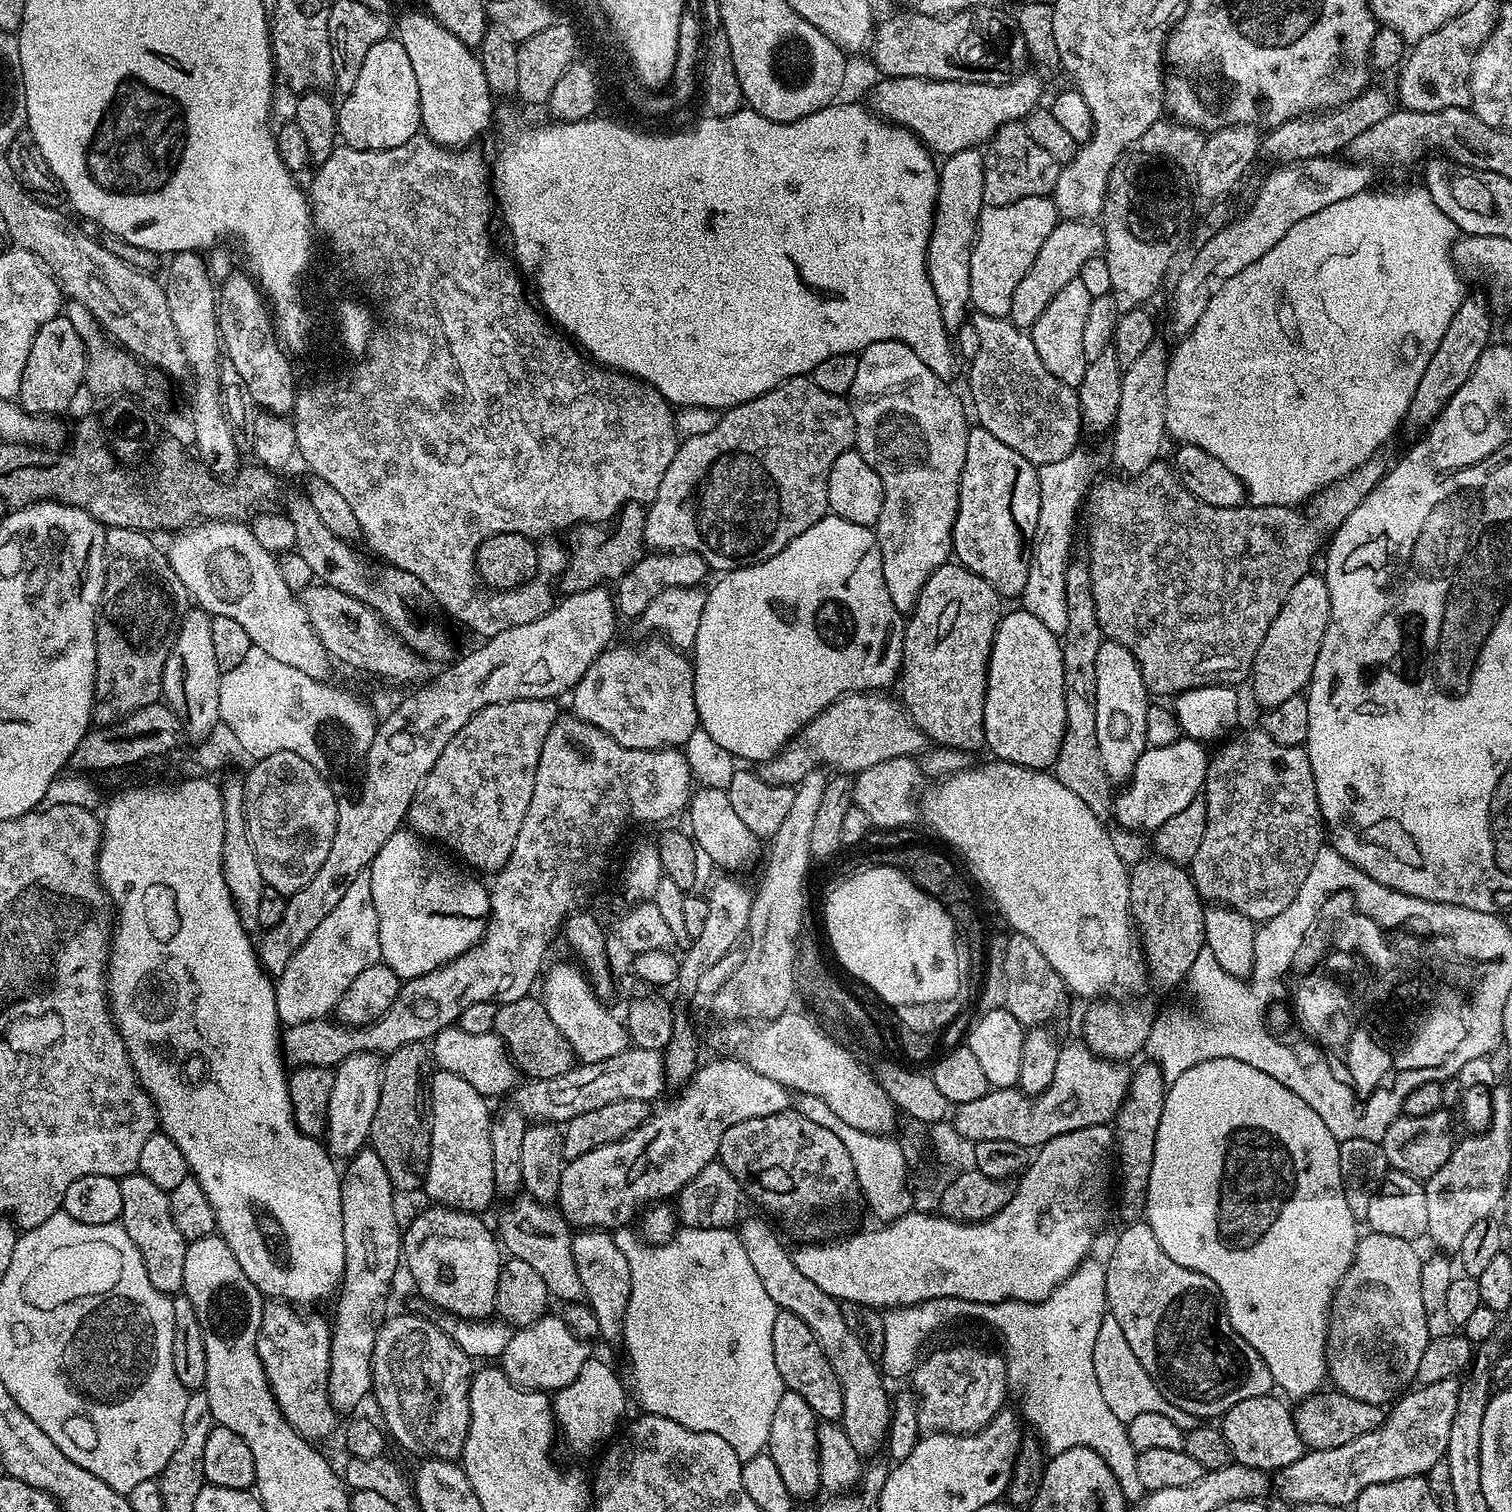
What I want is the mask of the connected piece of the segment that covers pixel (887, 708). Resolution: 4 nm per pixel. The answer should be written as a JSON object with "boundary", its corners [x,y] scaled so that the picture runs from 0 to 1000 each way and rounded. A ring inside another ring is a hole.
{"boundary":[[[581,457],[565,458],[556,461],[551,466],[547,466],[527,487],[524,487],[519,493],[517,497],[513,498],[510,503],[502,506],[501,513],[510,519],[526,520],[533,514],[533,512],[536,512],[540,509],[553,508],[550,509],[556,512],[565,512],[581,504],[586,504],[589,501],[608,500],[612,495],[611,485],[604,479],[603,474],[601,473],[595,462],[589,463],[589,461],[585,460],[587,459],[583,459]]]}

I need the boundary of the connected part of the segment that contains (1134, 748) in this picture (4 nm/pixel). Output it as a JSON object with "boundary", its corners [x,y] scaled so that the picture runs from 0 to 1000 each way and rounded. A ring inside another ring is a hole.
{"boundary":[[[732,422],[728,423],[724,437],[725,450],[726,450],[726,464],[725,465],[726,497],[729,499],[729,507],[731,509],[733,517],[745,517],[749,514],[750,507],[758,494],[757,486],[761,458],[757,452],[755,443],[750,433],[747,433],[745,427]]]}

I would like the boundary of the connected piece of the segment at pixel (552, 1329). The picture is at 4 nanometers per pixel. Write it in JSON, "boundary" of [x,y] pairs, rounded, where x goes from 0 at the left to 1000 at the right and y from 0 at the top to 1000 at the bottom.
{"boundary":[[[360,869],[350,878],[341,878],[337,885],[337,890],[329,898],[330,904],[343,918],[350,918],[352,921],[367,922],[371,918],[377,917],[382,907],[390,898],[390,887],[383,886],[374,877],[370,870]]]}

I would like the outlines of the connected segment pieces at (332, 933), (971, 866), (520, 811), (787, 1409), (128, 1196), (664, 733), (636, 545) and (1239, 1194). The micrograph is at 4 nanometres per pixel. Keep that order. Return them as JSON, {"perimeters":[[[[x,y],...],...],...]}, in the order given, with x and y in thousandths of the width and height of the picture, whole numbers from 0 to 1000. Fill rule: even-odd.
{"perimeters":[[[[243,576],[237,578],[231,586],[229,586],[229,591],[224,596],[224,599],[213,607],[213,610],[208,614],[208,618],[202,620],[200,626],[196,629],[194,634],[187,642],[187,644],[182,649],[183,667],[186,678],[192,679],[197,676],[205,676],[219,673],[222,669],[226,657],[229,657],[231,649],[239,644],[245,639],[252,637],[251,621],[250,620],[250,602],[247,602],[247,591],[245,591],[245,581]]],[[[655,504],[656,505],[653,505],[651,508],[647,508],[647,507],[644,507],[638,509],[637,511],[631,511],[630,513],[626,515],[622,515],[621,518],[618,520],[620,521],[616,521],[614,524],[612,523],[610,526],[610,542],[612,542],[612,544],[614,545],[615,547],[617,548],[618,550],[620,550],[620,552],[622,553],[623,555],[625,556],[626,558],[628,558],[628,560],[630,561],[631,563],[633,563],[634,565],[638,568],[637,573],[639,575],[640,573],[640,579],[642,580],[644,583],[646,582],[647,584],[649,585],[649,587],[651,587],[652,589],[656,592],[656,595],[657,597],[661,600],[661,603],[664,605],[664,608],[667,611],[672,611],[671,612],[671,615],[679,620],[681,620],[681,623],[684,623],[684,626],[687,626],[689,628],[689,631],[692,631],[693,632],[693,636],[694,636],[694,639],[697,639],[697,642],[700,642],[700,644],[702,647],[704,647],[704,654],[707,657],[709,656],[712,659],[722,659],[720,660],[743,660],[745,656],[754,656],[757,653],[757,650],[760,650],[761,644],[757,636],[757,631],[755,629],[755,625],[753,621],[753,617],[749,610],[749,600],[747,599],[747,586],[746,585],[746,577],[747,576],[747,572],[745,571],[743,572],[743,569],[741,567],[741,563],[738,562],[738,558],[735,556],[735,553],[734,551],[730,548],[731,543],[728,542],[728,540],[725,540],[724,538],[724,536],[721,536],[721,533],[718,533],[718,530],[716,530],[716,528],[713,528],[713,525],[710,525],[709,523],[705,522],[705,520],[702,520],[702,517],[700,517],[700,515],[693,509],[688,509],[687,508],[677,508],[676,507],[673,507],[673,505],[668,505],[666,504]]],[[[367,462],[341,463],[321,467],[313,472],[313,475],[311,475],[311,478],[308,478],[298,491],[295,491],[295,496],[290,499],[290,504],[287,504],[284,512],[282,512],[279,520],[274,525],[269,547],[284,557],[289,556],[300,561],[310,571],[310,575],[315,574],[312,575],[315,577],[327,578],[333,574],[340,562],[340,557],[343,557],[343,549],[345,549],[345,541],[348,541],[351,525],[353,525],[353,512],[356,509],[358,492],[369,473],[368,466]]],[[[519,919],[517,925],[515,925],[515,930],[512,933],[512,938],[509,940],[509,951],[507,962],[512,964],[512,970],[517,974],[517,981],[522,985],[524,993],[532,993],[539,987],[543,986],[542,979],[542,962],[540,958],[540,945],[541,938],[536,930],[533,930],[533,925],[527,921]]],[[[92,776],[79,778],[79,781],[81,787],[79,809],[82,810],[83,816],[86,816],[86,821],[91,824],[91,829],[94,829],[94,835],[97,837],[97,843],[99,843],[102,853],[106,856],[118,855],[123,845],[123,827],[125,821],[122,819],[118,811],[115,811],[110,788],[104,787],[104,784],[99,782],[99,779]]],[[[431,422],[429,426],[426,426],[424,429],[407,429],[408,427],[403,428],[395,437],[390,440],[390,443],[388,443],[388,446],[385,446],[385,448],[381,454],[377,458],[378,462],[378,470],[384,476],[387,476],[390,480],[393,480],[396,483],[398,483],[403,488],[406,488],[406,491],[409,491],[415,495],[419,496],[433,496],[433,495],[446,495],[452,493],[452,491],[457,488],[460,484],[462,484],[463,478],[463,473],[460,469],[460,462],[459,462],[459,439],[457,436],[455,437],[452,431],[448,429],[445,429],[444,426],[437,422]]],[[[417,333],[410,337],[404,347],[405,349],[403,354],[399,347],[384,347],[378,350],[375,355],[376,357],[374,358],[375,373],[369,384],[371,392],[385,392],[411,384],[427,366],[426,351],[428,342],[429,337],[427,334]]],[[[803,700],[798,702],[792,702],[792,705],[787,705],[784,710],[772,718],[769,731],[769,742],[766,742],[766,753],[763,755],[763,771],[761,774],[759,782],[759,795],[758,797],[758,809],[763,813],[763,819],[766,819],[766,824],[779,835],[779,837],[784,837],[787,840],[792,840],[792,843],[798,843],[800,848],[806,851],[807,857],[810,859],[810,866],[819,882],[832,893],[835,901],[841,909],[841,915],[850,924],[862,925],[868,921],[874,920],[875,913],[878,910],[878,872],[881,864],[881,856],[886,850],[886,846],[893,840],[894,833],[897,829],[898,819],[898,808],[896,803],[893,803],[893,798],[890,798],[890,790],[888,787],[888,774],[885,771],[885,761],[886,755],[877,747],[877,742],[858,726],[848,716],[840,713],[840,710],[835,710],[829,705],[824,705],[824,702],[819,702],[816,700]]]]}

